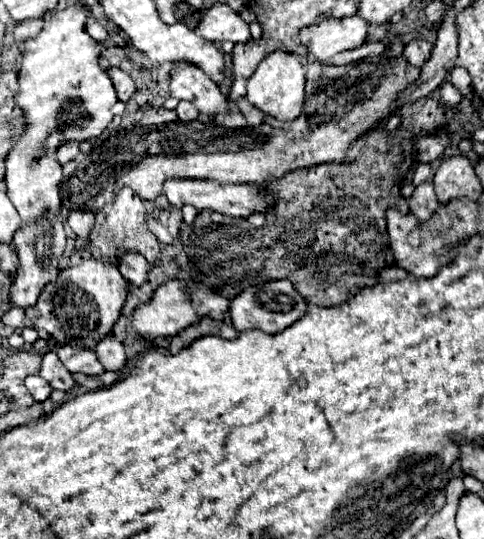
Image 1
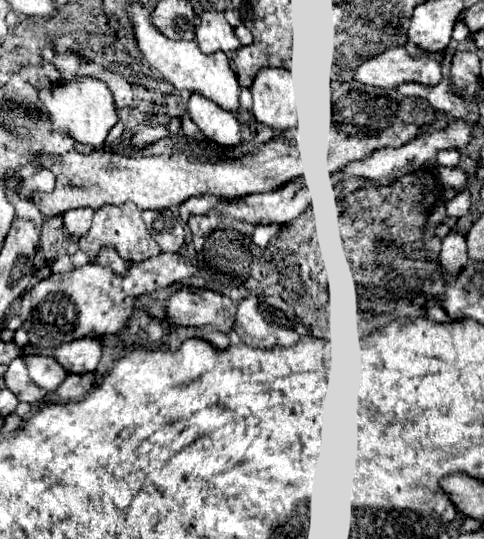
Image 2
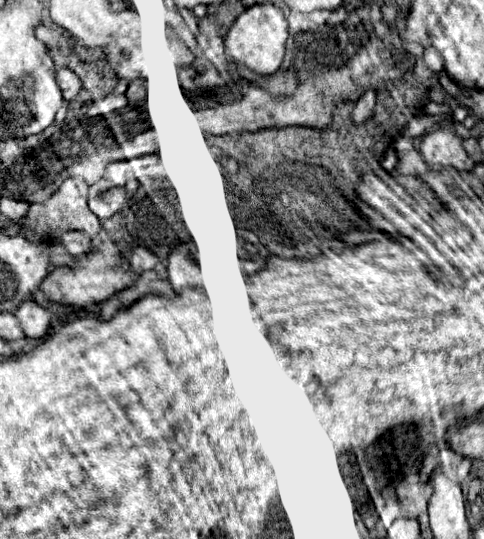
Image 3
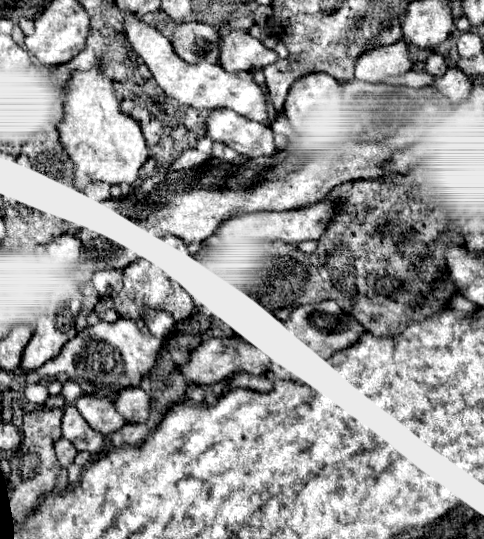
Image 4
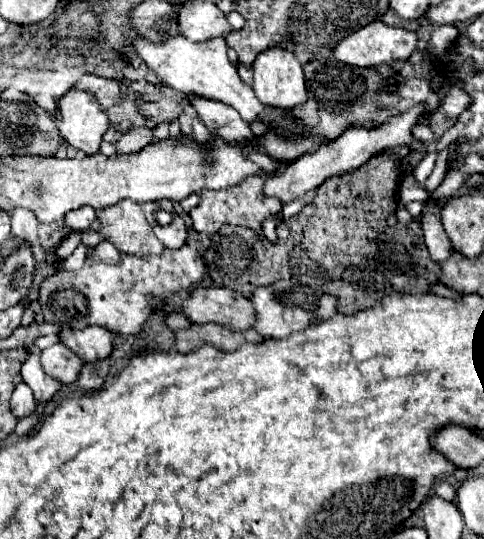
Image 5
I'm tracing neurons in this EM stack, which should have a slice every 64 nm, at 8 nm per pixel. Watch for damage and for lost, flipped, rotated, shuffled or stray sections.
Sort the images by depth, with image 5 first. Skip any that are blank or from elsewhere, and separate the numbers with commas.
5, 2, 4, 1, 3

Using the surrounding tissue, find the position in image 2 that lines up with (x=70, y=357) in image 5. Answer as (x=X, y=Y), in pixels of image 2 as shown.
(x=53, y=371)

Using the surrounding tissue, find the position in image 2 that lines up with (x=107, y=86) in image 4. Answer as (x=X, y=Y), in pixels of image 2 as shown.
(x=85, y=43)

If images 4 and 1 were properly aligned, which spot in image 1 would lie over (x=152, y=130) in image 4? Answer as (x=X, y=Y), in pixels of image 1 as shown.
(x=122, y=89)

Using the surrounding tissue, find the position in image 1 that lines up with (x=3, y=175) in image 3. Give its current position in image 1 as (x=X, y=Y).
(x=67, y=183)

